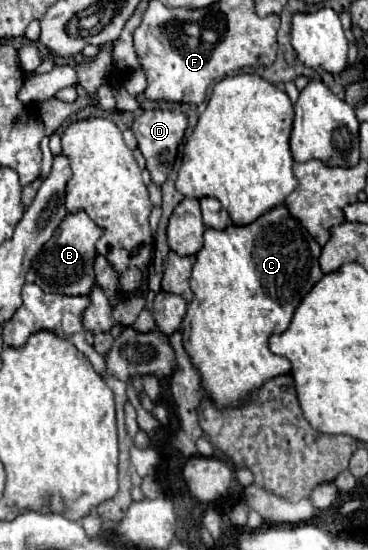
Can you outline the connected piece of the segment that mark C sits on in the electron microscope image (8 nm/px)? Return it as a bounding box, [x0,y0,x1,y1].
[180,204,324,408]

